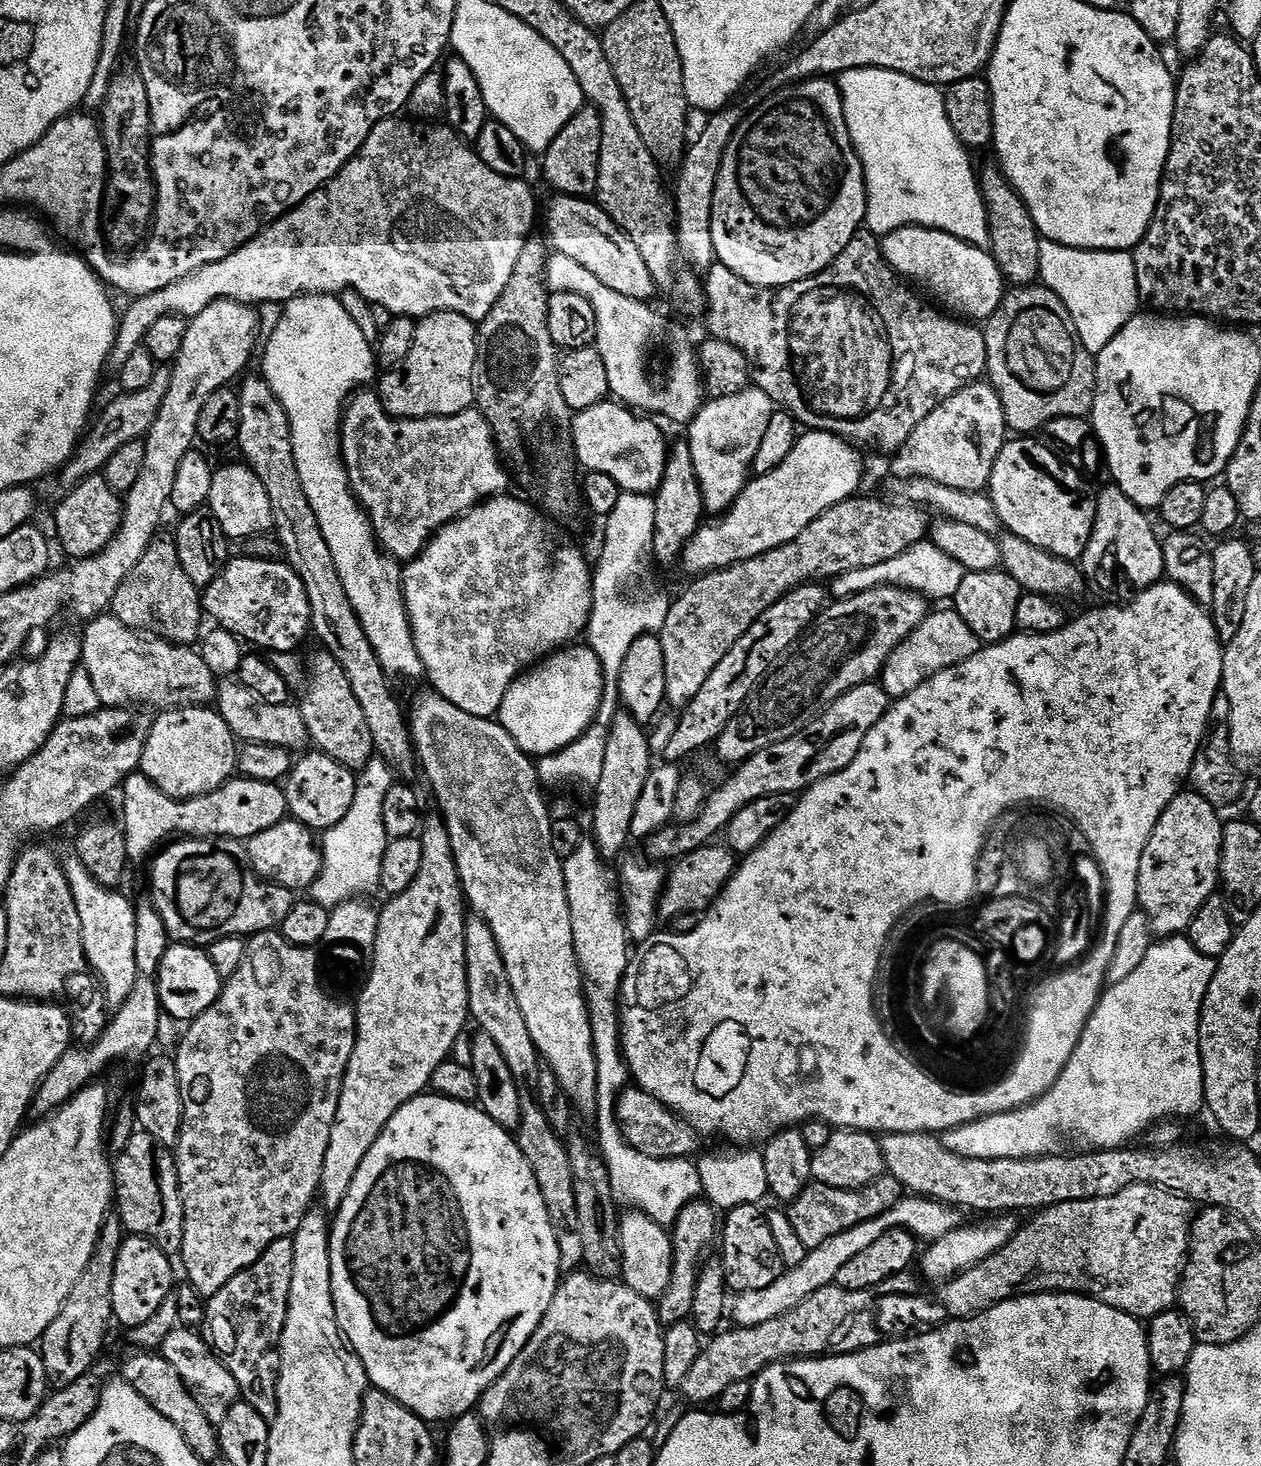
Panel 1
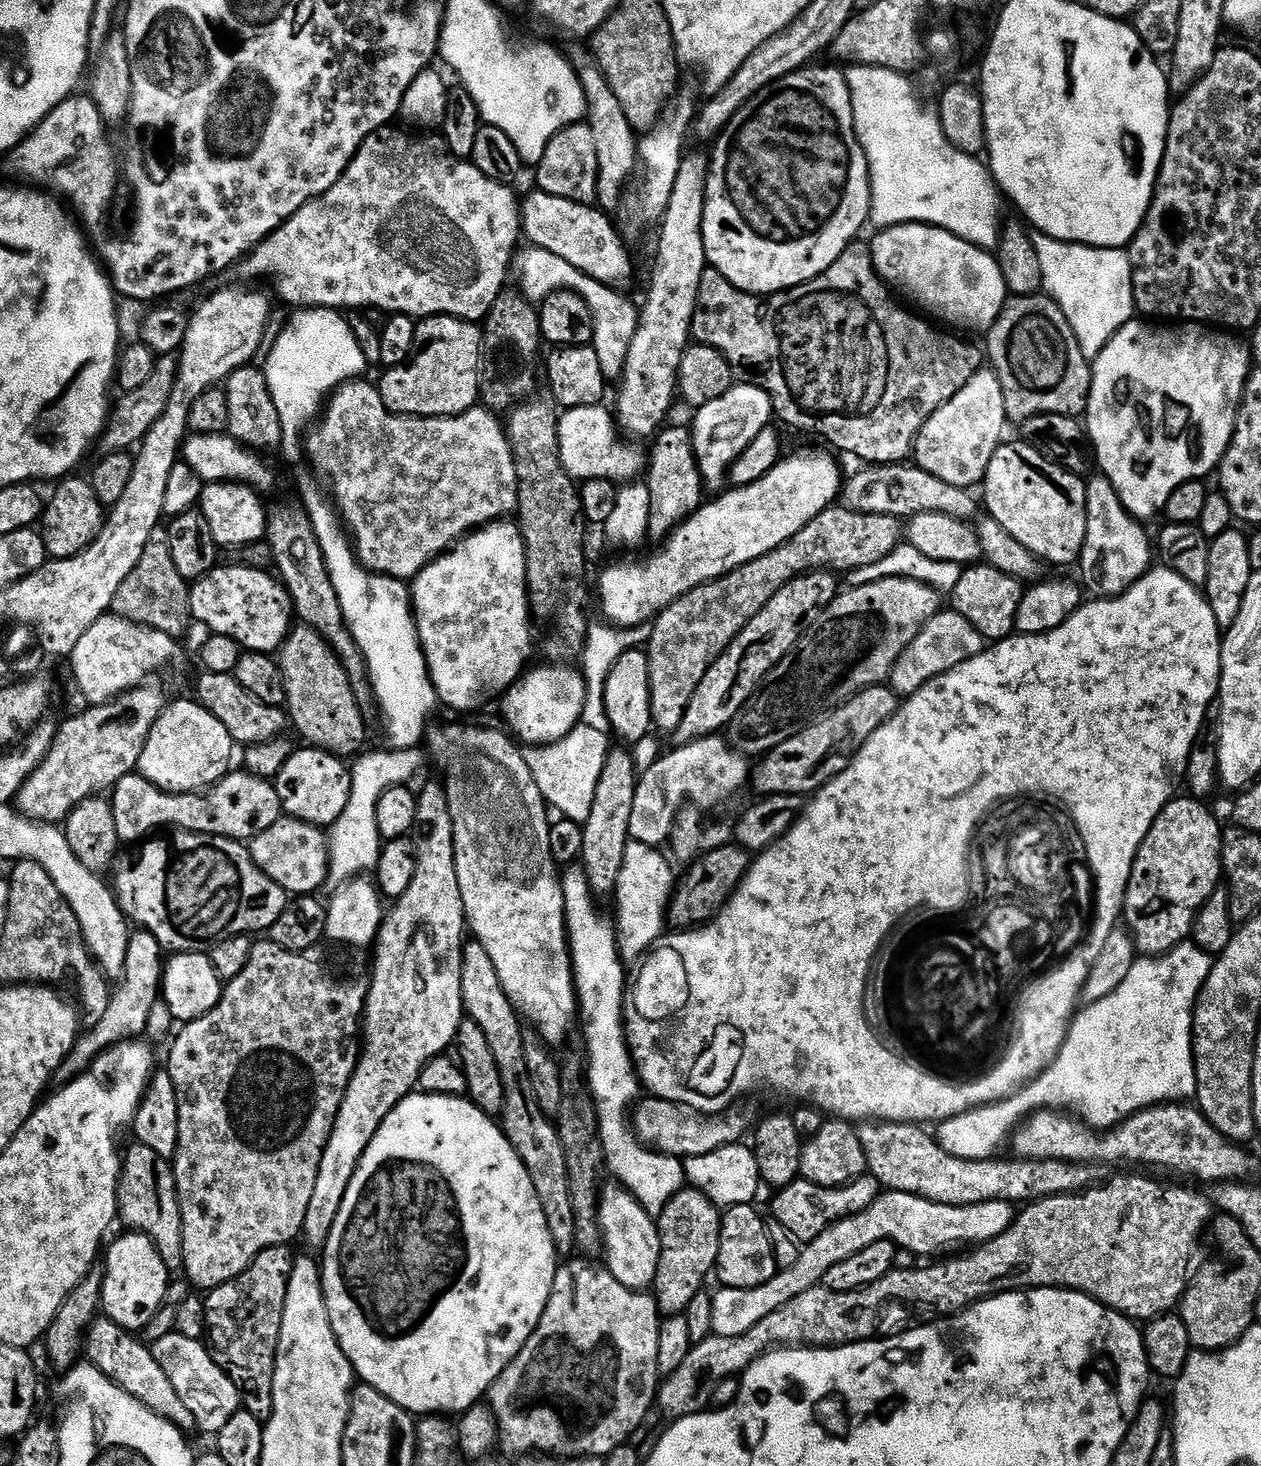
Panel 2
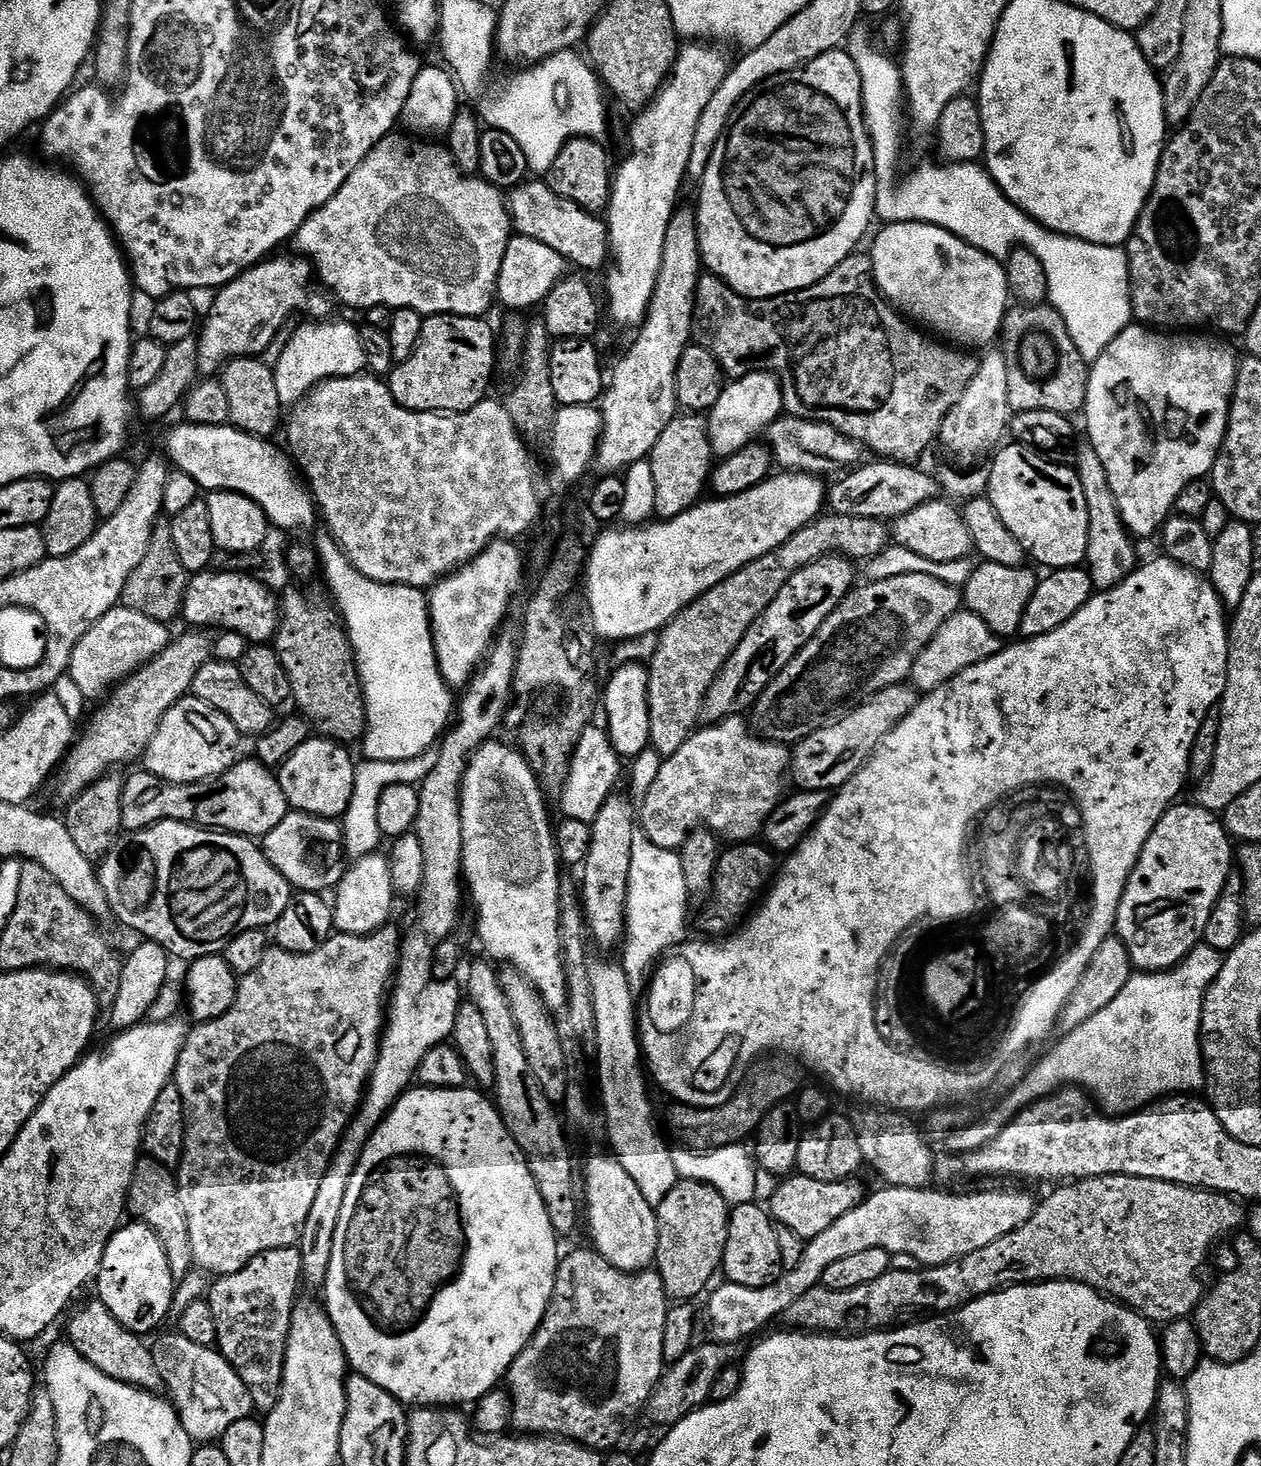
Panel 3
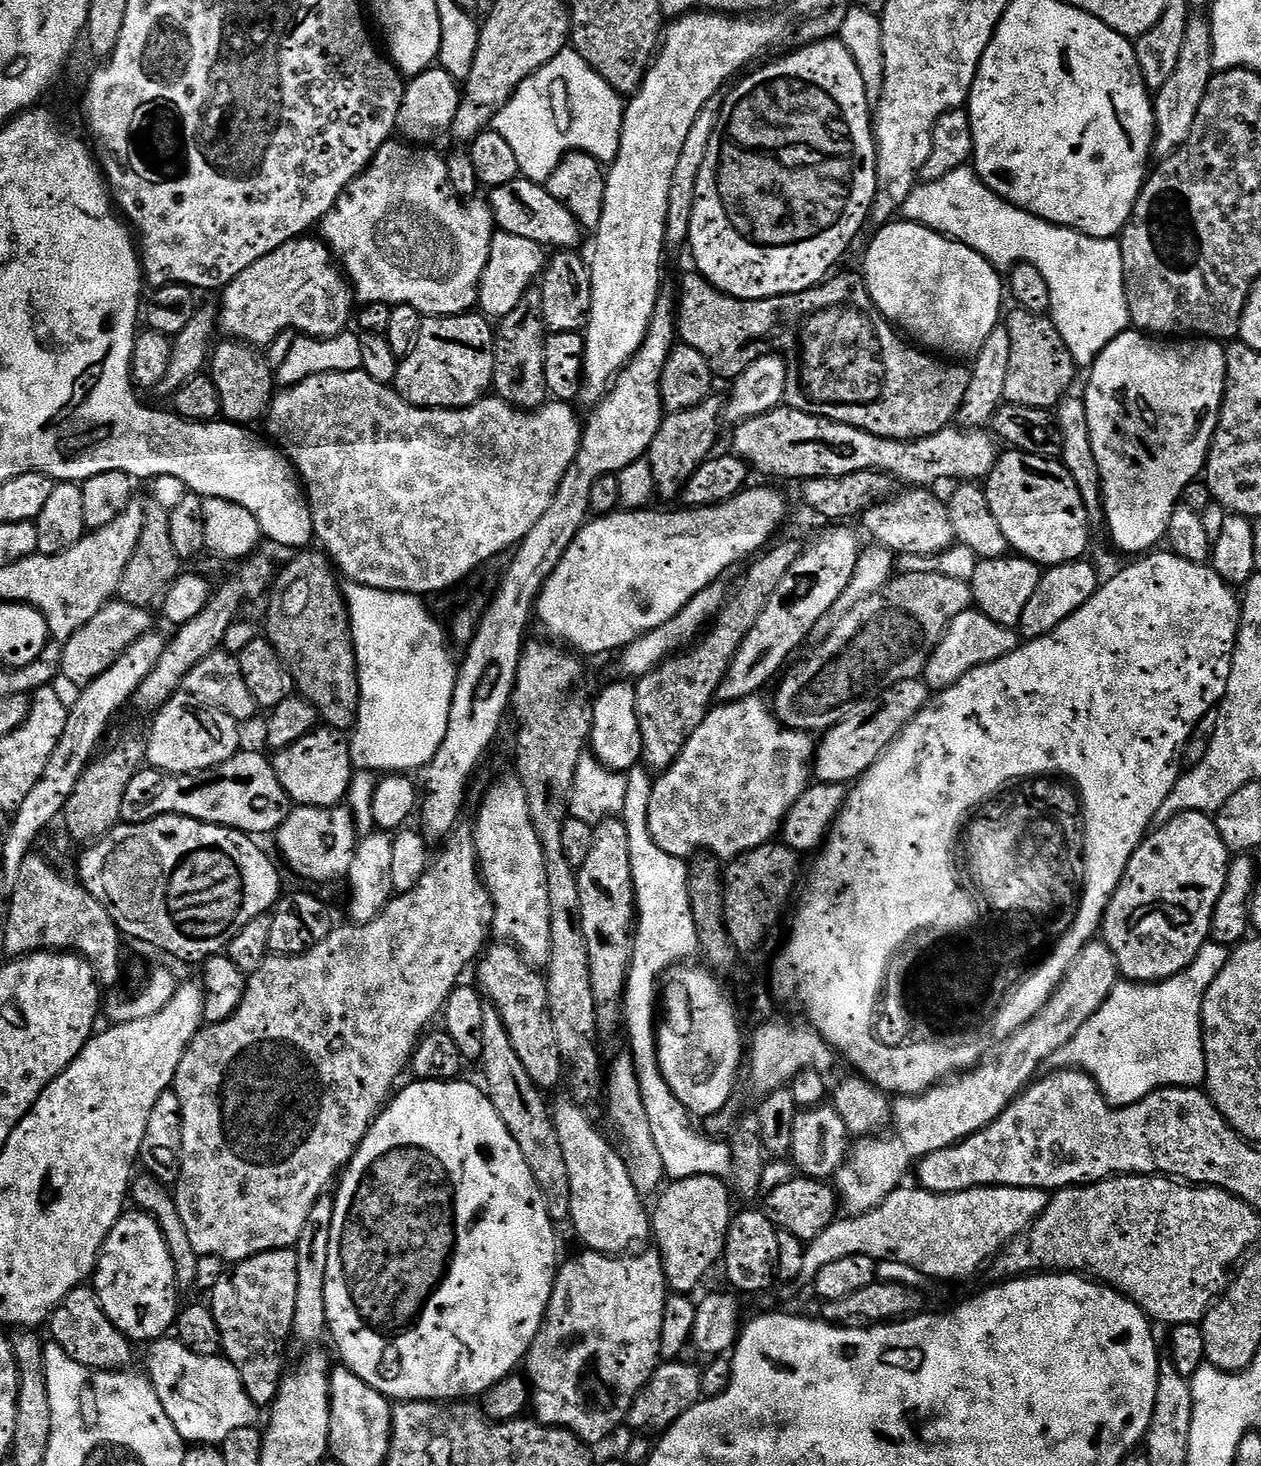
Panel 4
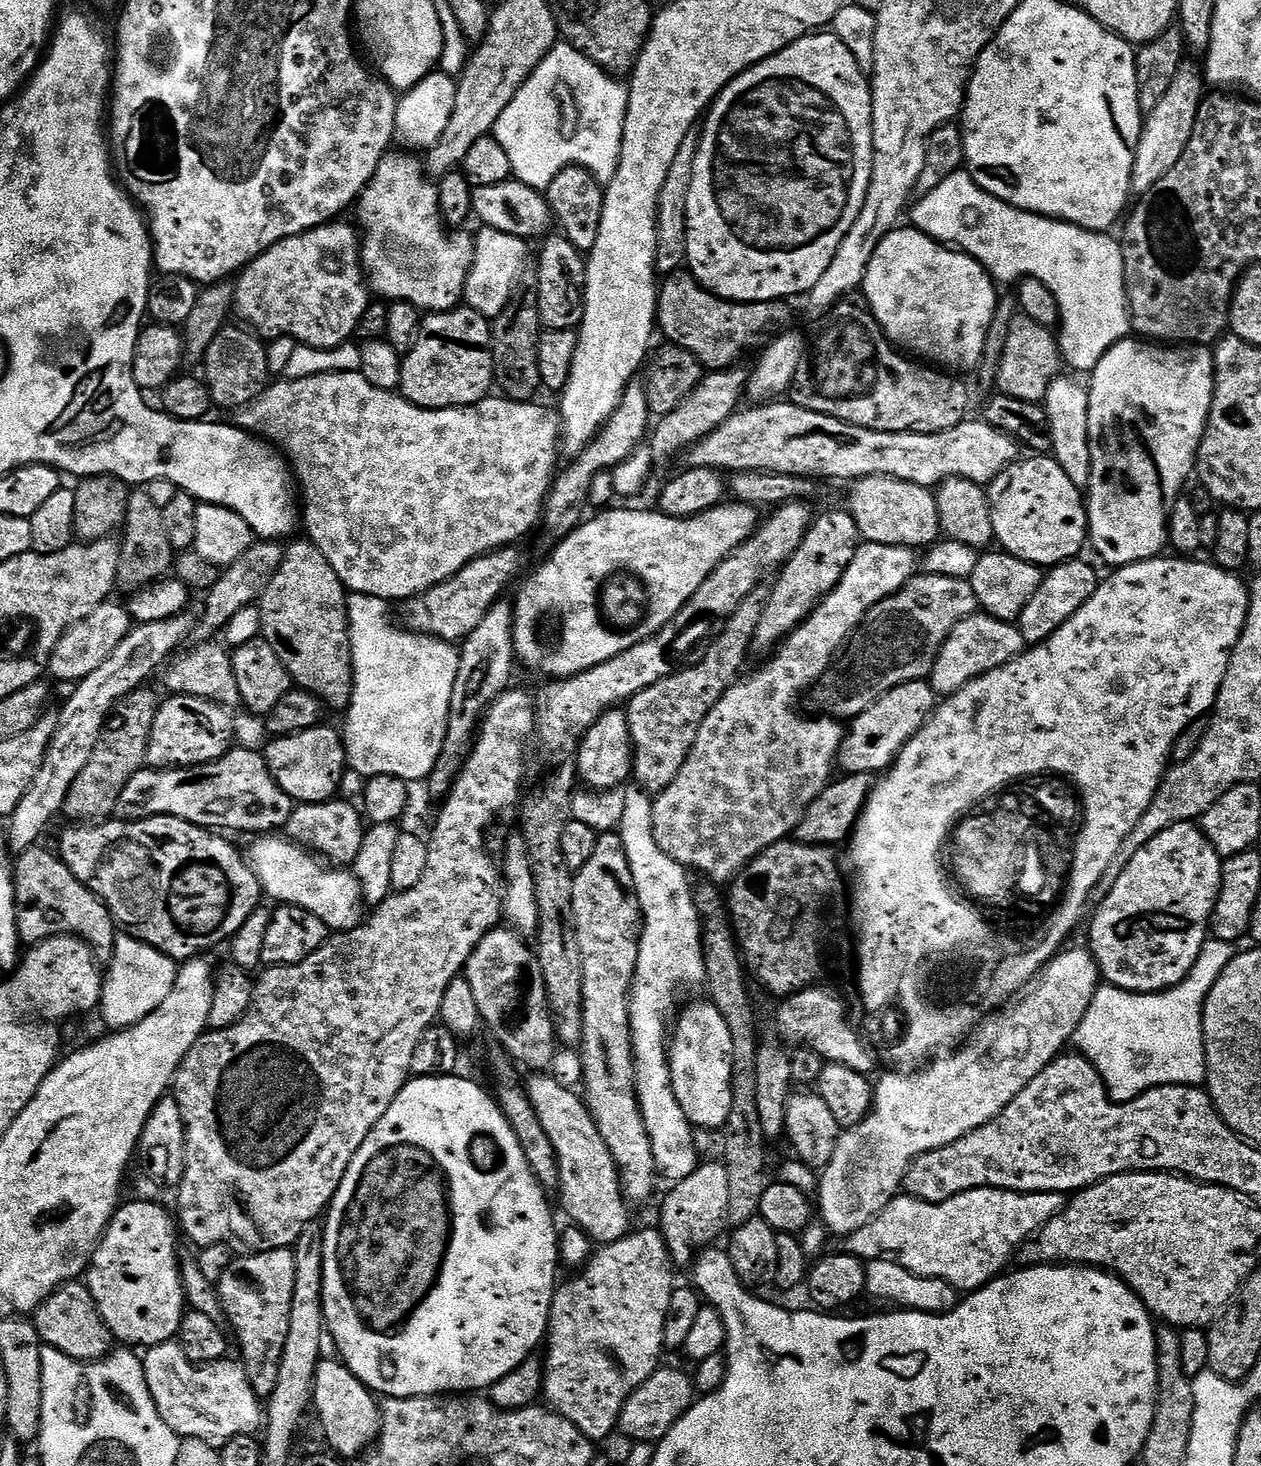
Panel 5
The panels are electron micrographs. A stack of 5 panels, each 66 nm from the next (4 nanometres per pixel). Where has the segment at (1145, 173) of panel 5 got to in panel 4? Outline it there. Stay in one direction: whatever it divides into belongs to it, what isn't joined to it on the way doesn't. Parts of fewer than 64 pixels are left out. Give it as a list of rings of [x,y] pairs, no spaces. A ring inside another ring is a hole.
[[[1193,15],[1186,26],[1186,42],[1182,42],[1182,55],[1178,67],[1170,74],[1166,86],[1155,93],[1156,138],[1154,152],[1157,157],[1172,156],[1190,138],[1194,118],[1198,118],[1198,106],[1206,98],[1206,86],[1212,81],[1212,25],[1207,19]]]

